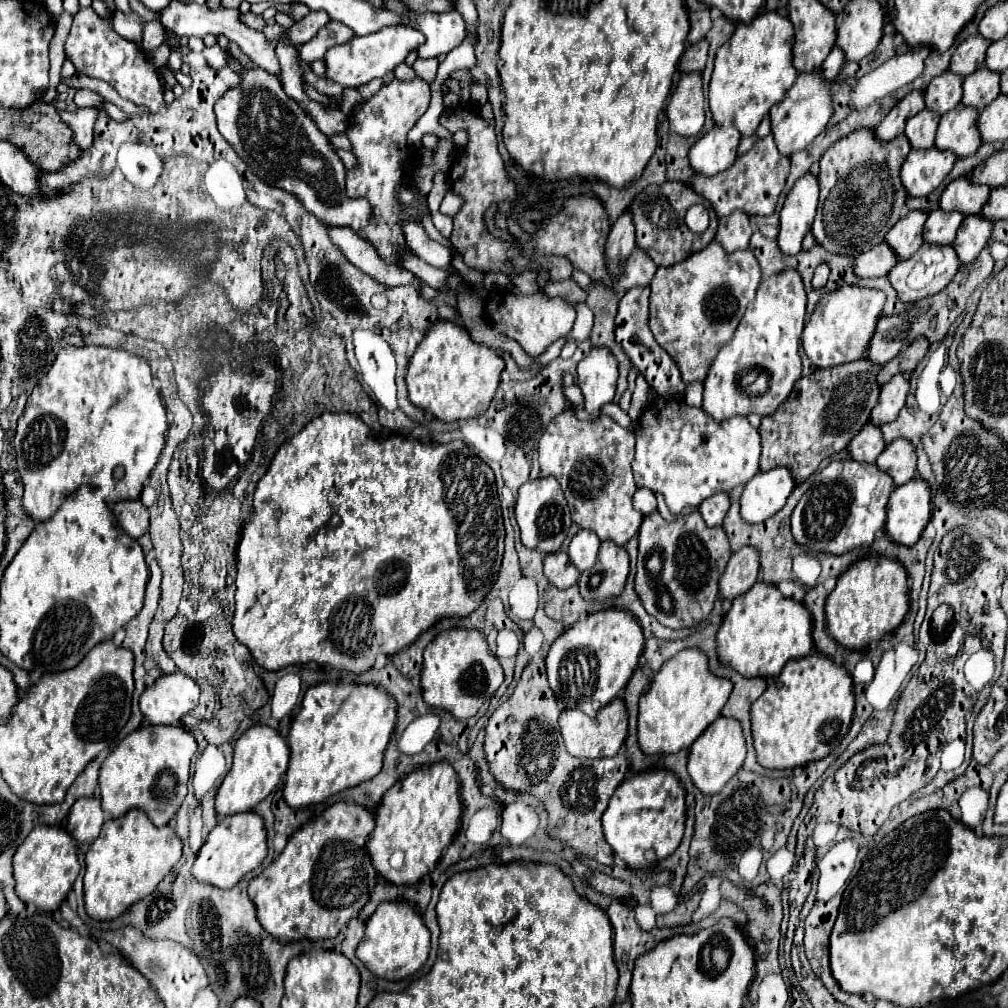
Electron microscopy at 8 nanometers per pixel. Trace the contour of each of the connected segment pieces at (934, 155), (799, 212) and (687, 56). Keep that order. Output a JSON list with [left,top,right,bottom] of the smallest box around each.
[[901,149,957,197],[777,173,819,255],[679,41,707,73]]

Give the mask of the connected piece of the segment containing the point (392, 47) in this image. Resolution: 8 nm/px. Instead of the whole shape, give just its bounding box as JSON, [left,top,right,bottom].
[325,25,421,87]

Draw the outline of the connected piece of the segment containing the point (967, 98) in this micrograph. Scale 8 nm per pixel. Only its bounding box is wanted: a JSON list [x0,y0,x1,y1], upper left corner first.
[961,65,1001,111]

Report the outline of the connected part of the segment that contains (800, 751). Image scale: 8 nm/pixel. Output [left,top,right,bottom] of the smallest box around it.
[751,653,853,769]

